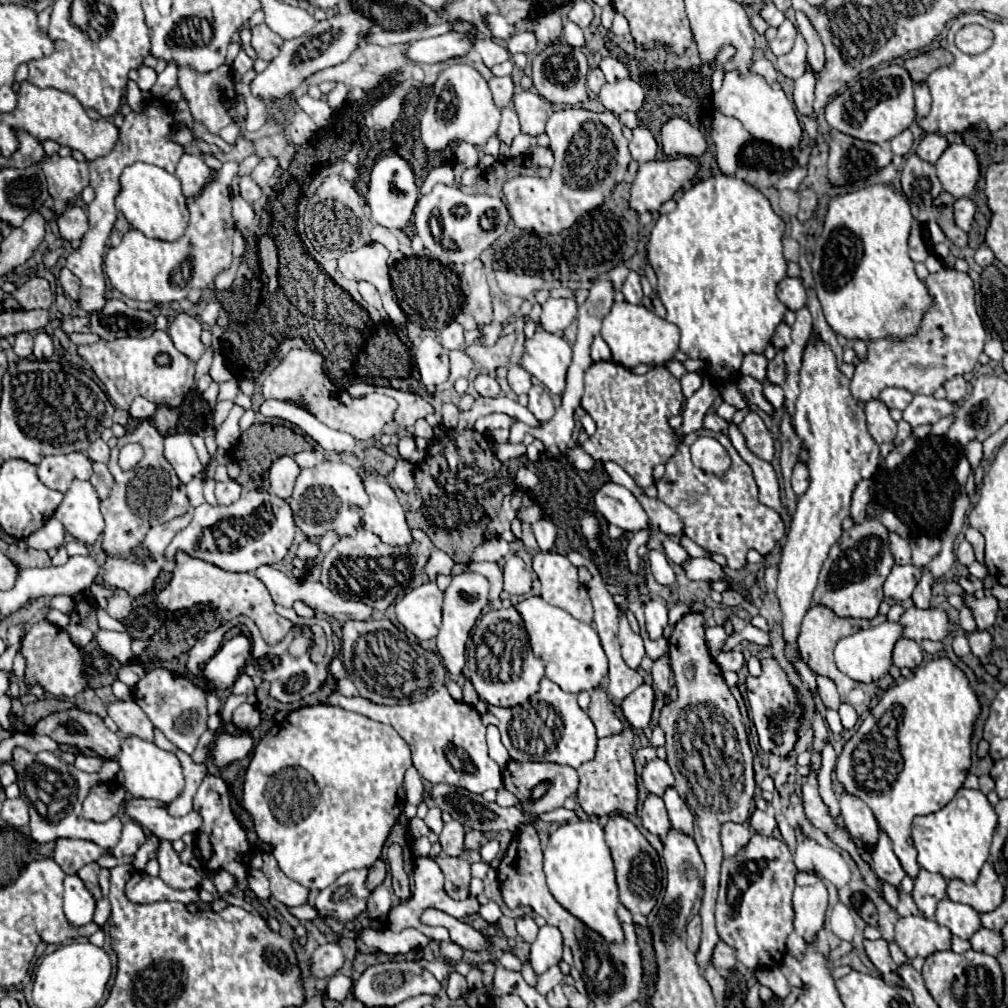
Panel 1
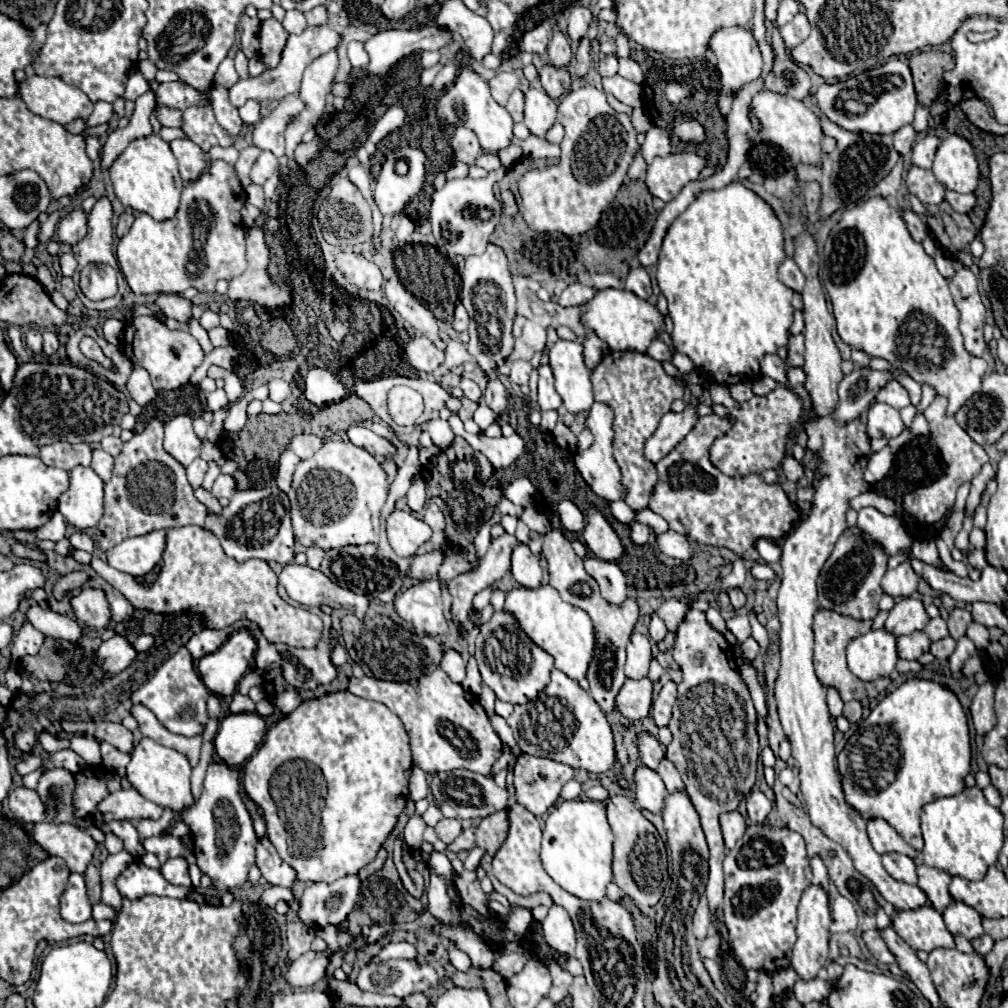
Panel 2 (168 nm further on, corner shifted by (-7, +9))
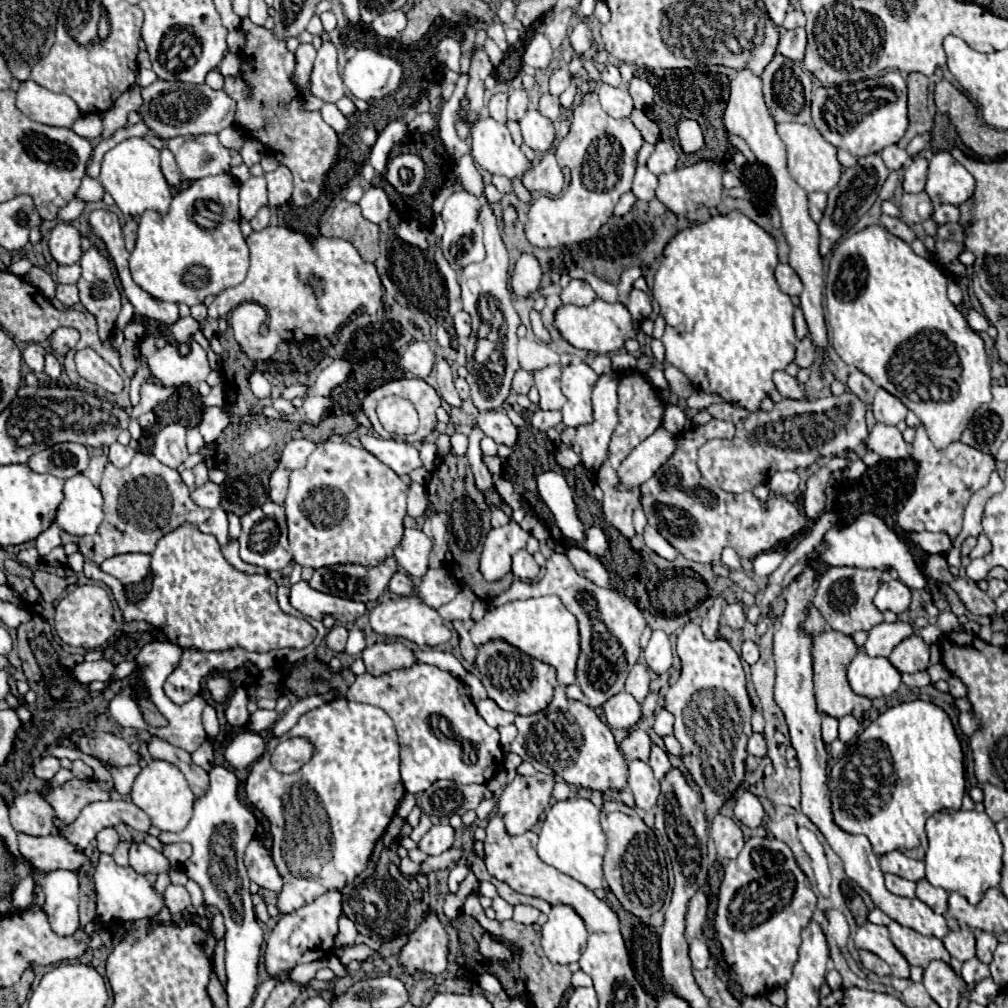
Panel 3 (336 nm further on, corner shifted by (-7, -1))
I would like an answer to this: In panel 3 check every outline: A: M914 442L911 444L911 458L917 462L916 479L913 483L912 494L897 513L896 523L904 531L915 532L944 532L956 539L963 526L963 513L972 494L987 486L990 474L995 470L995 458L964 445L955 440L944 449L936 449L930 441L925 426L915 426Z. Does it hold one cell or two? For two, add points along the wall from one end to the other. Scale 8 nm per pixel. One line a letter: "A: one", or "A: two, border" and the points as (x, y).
A: one

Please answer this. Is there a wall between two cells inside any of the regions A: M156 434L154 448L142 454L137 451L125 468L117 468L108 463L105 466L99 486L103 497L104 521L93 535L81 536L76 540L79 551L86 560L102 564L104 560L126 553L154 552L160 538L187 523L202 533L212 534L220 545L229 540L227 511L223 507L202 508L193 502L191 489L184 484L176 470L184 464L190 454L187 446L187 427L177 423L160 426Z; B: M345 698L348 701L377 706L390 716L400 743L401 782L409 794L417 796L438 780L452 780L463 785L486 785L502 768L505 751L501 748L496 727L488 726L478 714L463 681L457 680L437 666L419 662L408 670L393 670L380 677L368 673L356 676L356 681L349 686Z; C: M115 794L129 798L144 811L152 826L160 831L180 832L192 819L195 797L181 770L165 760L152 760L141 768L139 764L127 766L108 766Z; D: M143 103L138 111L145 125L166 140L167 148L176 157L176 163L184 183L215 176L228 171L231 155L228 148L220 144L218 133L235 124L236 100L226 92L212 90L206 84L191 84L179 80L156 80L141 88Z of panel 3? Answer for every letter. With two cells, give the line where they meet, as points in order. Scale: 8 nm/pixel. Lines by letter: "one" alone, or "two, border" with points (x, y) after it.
A: two, border (149, 450), (164, 464), (175, 469)
B: one
C: two, border (141, 768), (133, 780), (128, 797)
D: two, border (217, 134), (175, 135), (166, 140)

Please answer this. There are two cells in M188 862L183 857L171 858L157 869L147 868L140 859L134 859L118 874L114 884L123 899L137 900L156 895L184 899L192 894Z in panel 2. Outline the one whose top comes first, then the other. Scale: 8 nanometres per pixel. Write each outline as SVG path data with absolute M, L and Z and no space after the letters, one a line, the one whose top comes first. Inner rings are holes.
M183 857L171 858L163 863L159 868L162 876L174 884L174 886L181 886L193 889L192 881L190 881L190 874L188 874L188 862Z
M134 859L120 872L114 884L123 899L127 900L137 900L148 895L184 899L192 894L191 888L170 884L158 869L147 868L140 859Z

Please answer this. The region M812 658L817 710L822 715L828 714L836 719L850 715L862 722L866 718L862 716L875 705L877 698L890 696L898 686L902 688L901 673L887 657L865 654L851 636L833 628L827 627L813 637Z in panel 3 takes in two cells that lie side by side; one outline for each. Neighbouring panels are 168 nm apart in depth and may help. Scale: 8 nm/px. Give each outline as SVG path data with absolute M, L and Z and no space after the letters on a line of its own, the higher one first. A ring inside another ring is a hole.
M827 627L821 634L813 637L812 658L813 658L813 682L817 703L817 710L822 715L828 714L839 719L843 716L853 716L860 722L866 717L864 714L875 705L872 699L860 696L852 690L847 679L847 667L859 651L859 647L854 643L854 639L846 634L841 634L838 630Z
M863 649L848 664L847 679L856 694L873 702L880 696L890 696L898 686L902 688L901 673L892 662L887 657L869 656Z

